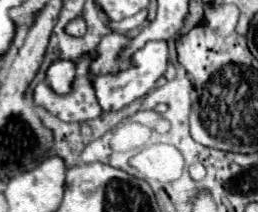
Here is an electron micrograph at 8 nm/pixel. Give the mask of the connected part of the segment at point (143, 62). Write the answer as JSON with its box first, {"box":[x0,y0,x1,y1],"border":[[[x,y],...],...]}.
{"box":[88,41,168,111],"border":[[[148,41],[142,49],[138,49],[132,57],[132,69],[116,73],[116,75],[88,75],[90,83],[96,91],[96,99],[104,111],[118,111],[132,101],[144,97],[150,89],[154,89],[156,81],[164,75],[168,67],[168,43],[166,41]]]}

